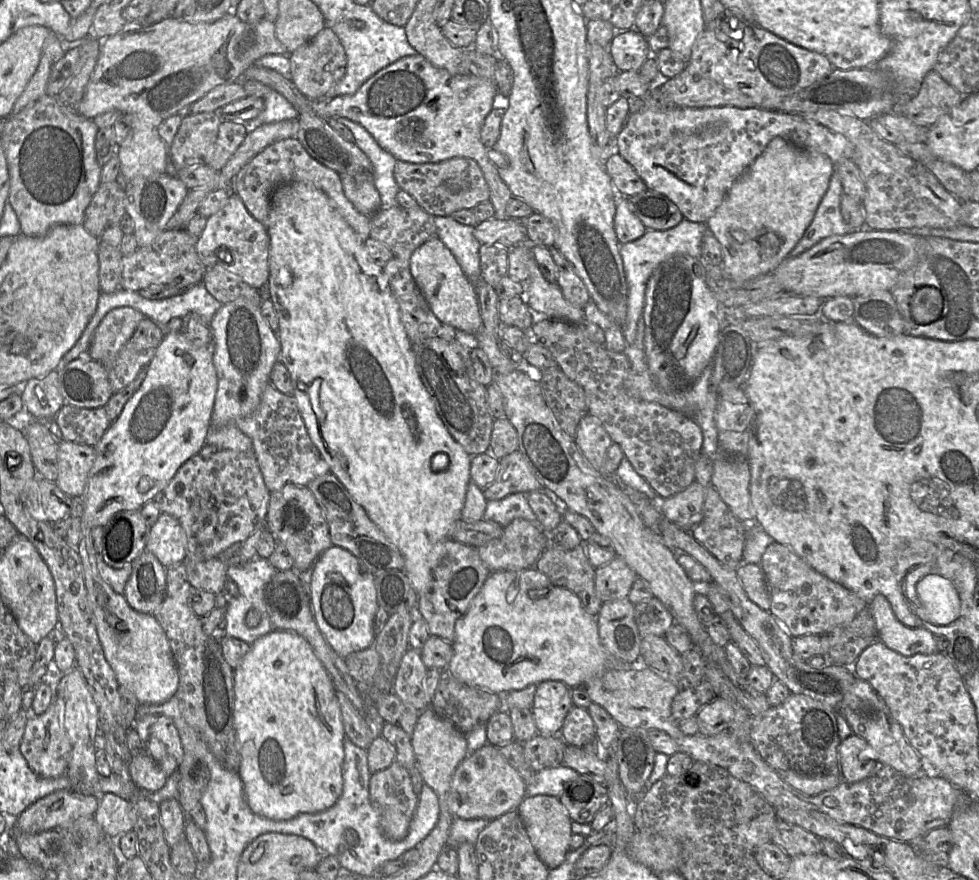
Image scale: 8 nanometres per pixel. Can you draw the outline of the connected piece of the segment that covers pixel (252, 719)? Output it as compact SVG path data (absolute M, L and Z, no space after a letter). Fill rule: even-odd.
M274 629L251 644L250 650L234 670L234 727L241 755L238 774L243 782L246 801L255 814L276 821L289 820L302 813L322 812L337 802L343 789L342 767L345 732L341 709L336 696L336 688L329 673L303 636L293 631Z

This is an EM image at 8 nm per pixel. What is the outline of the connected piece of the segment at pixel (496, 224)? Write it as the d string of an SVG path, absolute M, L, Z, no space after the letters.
M486 219L474 228L474 236L480 244L499 245L512 248L526 243L526 229L519 219Z

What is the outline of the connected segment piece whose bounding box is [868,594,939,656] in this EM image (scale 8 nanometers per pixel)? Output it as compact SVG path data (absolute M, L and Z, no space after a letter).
M876 595L868 603L868 609L875 622L877 640L889 649L903 656L939 652L937 636L922 627L908 627L902 624L884 595Z

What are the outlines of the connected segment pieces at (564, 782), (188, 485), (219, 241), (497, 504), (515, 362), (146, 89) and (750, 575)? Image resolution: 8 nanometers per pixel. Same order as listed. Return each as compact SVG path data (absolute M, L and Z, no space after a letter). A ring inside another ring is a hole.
M564 765L548 767L539 772L533 778L533 782L526 785L525 797L546 795L558 798L564 788L579 777L577 771Z
M228 449L218 450L209 459L204 459L200 453L189 458L154 501L161 513L174 516L185 530L187 557L205 561L219 557L236 542L243 543L254 531L266 525L270 494L253 449L249 452Z
M232 193L226 205L207 218L206 226L198 237L196 250L206 268L222 265L239 275L248 285L259 290L267 285L269 278L269 244L266 226L249 213L236 193Z
M518 492L509 494L500 500L487 500L482 519L494 521L505 527L514 519L522 518L529 521L539 531L544 531L543 525L528 503L527 494Z
M433 237L418 247L410 258L410 272L431 311L442 323L476 336L495 374L506 374L517 368L525 368L522 355L513 352L508 358L498 348L497 341L483 328L480 307L474 285L467 279L450 250Z
M228 13L212 23L189 23L167 17L144 29L120 32L103 39L77 113L93 119L107 111L117 110L132 117L131 131L116 151L120 160L117 182L125 189L126 183L136 177L166 173L169 146L158 133L158 127L165 119L186 110L215 87L241 80L246 69L267 54L290 55L276 37L275 22L267 18L256 23L246 23L235 14Z
M741 563L736 568L736 573L748 598L762 610L769 611L770 595L760 565Z

